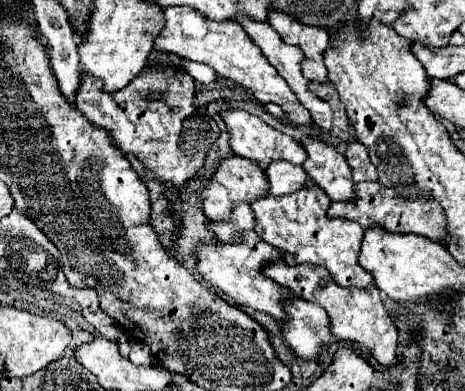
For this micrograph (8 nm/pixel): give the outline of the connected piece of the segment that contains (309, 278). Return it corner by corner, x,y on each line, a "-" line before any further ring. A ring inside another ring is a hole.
277,261
277,263
267,265
263,273
267,277
271,277
273,281
277,281
279,285
289,287
297,297
321,305
329,315
329,321
331,321
329,327
331,327
333,335
349,341
351,345
367,347
371,357
383,367
395,365
399,335
397,335
397,327
395,327
393,319
389,317
389,313
385,311
385,307
381,303
379,289
339,287
337,283
333,283
333,277
323,267
311,267
311,265
289,267
285,261

